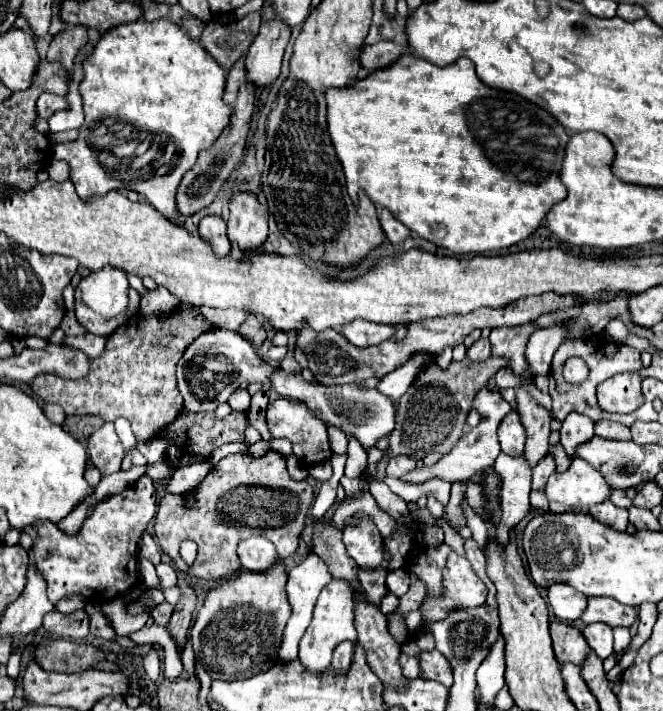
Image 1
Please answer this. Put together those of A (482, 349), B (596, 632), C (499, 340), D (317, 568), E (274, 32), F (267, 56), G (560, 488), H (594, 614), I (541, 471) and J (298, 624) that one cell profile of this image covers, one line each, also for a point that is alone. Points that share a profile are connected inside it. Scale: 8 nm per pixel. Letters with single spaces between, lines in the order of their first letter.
A
B
C
D J
E F
G
H
I

